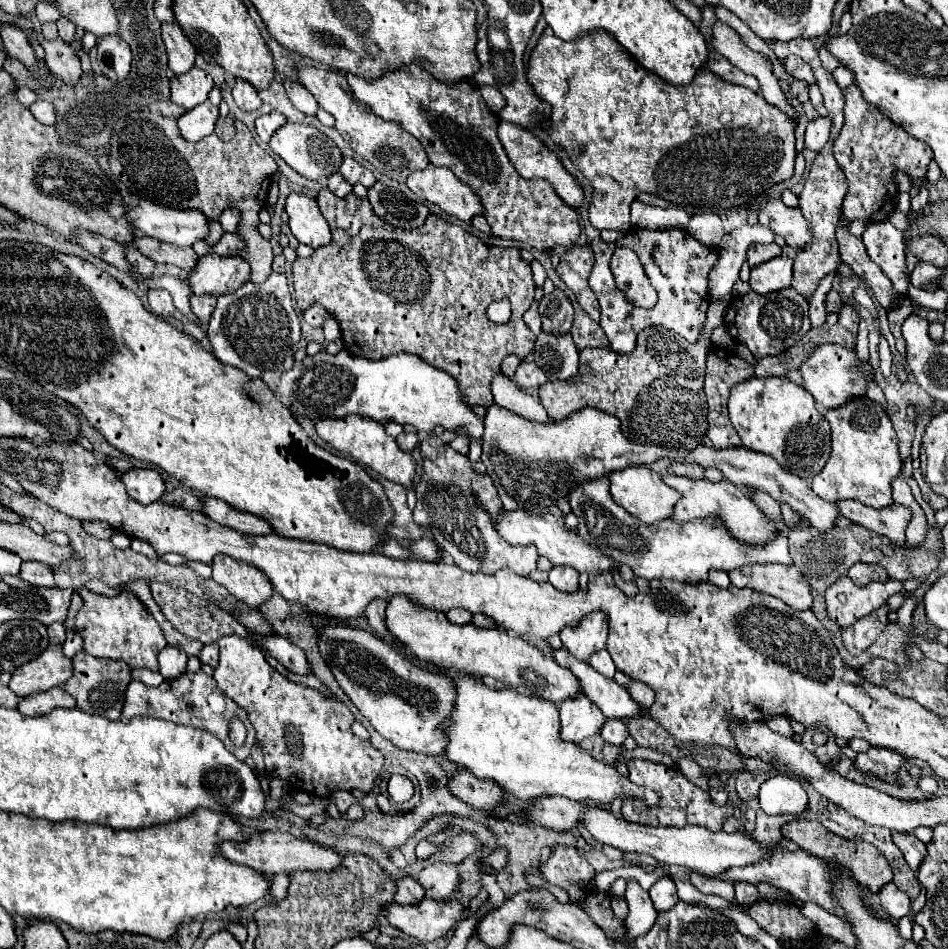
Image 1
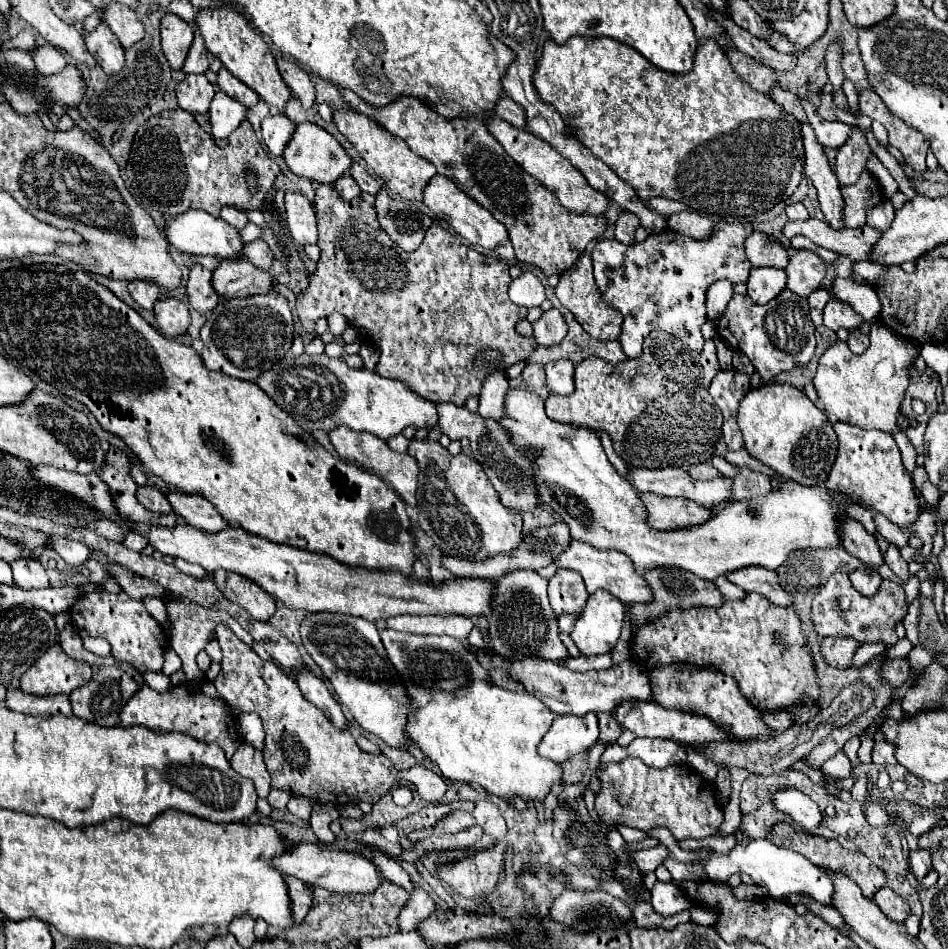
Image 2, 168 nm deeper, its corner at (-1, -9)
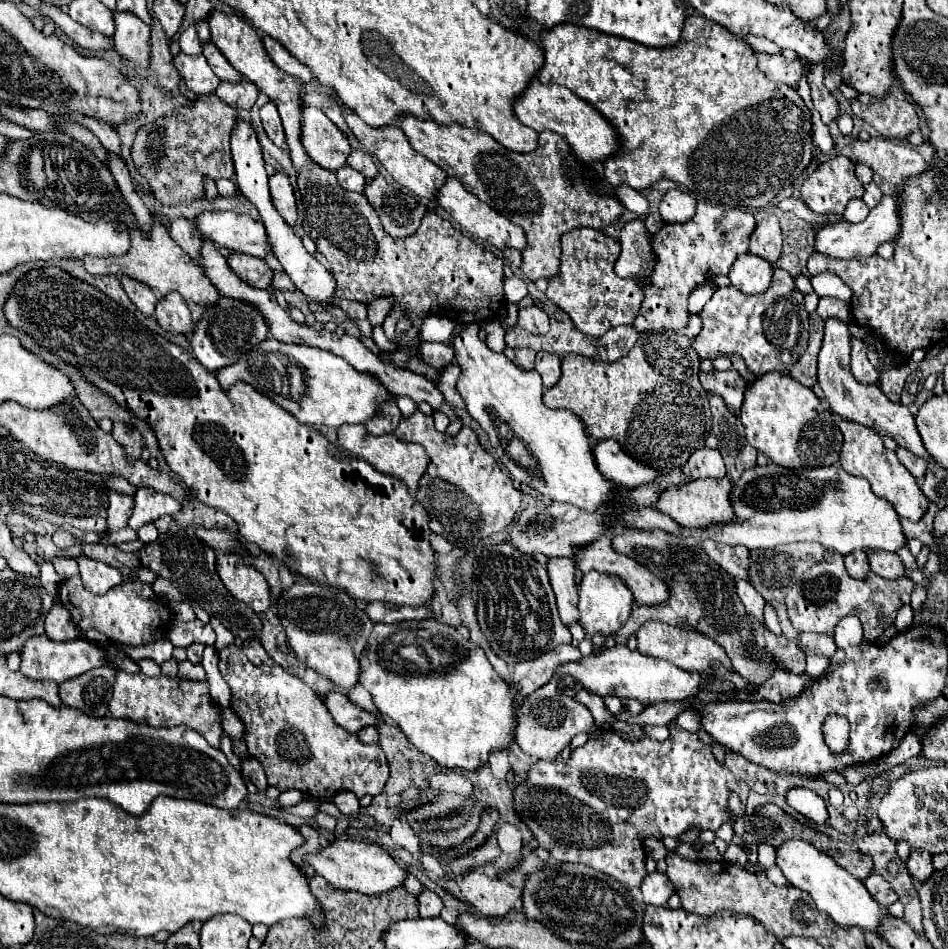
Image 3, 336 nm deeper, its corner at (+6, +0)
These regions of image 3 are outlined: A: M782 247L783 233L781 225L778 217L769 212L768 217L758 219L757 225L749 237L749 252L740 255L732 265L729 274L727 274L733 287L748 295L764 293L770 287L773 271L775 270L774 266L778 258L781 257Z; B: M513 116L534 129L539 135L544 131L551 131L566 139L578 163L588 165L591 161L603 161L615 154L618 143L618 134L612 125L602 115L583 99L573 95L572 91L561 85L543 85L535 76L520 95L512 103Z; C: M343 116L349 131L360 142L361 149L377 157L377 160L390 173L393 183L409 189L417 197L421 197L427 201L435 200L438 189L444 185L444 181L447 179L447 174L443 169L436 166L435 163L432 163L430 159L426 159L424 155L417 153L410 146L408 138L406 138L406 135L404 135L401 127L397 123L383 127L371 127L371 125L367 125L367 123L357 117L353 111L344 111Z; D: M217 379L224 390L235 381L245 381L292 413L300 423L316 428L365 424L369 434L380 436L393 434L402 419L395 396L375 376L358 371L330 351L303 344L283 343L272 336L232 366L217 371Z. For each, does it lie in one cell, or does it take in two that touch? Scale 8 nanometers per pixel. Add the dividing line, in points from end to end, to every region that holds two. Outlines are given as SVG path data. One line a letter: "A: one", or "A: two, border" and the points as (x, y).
A: two, border (749, 252), (764, 258), (773, 267)
B: one
C: one
D: two, border (394, 402), (390, 401), (387, 403), (375, 417), (365, 424)

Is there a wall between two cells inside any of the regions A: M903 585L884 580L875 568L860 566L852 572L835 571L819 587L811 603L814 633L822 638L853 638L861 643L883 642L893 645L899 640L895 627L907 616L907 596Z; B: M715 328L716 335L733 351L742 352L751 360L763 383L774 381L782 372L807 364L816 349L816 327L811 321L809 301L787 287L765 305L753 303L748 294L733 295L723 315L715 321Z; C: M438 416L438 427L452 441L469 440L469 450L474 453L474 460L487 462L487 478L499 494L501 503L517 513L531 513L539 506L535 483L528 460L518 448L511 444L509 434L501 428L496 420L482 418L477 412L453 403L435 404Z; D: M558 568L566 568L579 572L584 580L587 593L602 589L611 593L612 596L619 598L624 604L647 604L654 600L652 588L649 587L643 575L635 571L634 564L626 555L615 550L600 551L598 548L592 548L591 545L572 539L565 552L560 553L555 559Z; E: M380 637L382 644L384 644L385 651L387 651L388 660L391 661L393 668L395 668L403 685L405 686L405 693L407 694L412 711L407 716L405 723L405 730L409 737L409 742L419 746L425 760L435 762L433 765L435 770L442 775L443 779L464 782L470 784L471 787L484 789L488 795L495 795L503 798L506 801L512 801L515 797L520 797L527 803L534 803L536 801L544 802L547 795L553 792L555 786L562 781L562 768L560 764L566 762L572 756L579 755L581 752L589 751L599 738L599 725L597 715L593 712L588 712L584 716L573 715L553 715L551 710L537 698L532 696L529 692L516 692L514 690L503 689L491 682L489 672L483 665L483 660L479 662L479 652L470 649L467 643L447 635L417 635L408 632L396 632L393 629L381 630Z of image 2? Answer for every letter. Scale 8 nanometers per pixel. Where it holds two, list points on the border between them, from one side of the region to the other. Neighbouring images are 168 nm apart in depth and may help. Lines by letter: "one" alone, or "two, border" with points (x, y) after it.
A: two, border (848, 572), (847, 575), (852, 585), (866, 596), (876, 592), (878, 585), (883, 579)
B: one
C: one
D: one
E: two, border (556, 715), (542, 736), (536, 750), (559, 765)

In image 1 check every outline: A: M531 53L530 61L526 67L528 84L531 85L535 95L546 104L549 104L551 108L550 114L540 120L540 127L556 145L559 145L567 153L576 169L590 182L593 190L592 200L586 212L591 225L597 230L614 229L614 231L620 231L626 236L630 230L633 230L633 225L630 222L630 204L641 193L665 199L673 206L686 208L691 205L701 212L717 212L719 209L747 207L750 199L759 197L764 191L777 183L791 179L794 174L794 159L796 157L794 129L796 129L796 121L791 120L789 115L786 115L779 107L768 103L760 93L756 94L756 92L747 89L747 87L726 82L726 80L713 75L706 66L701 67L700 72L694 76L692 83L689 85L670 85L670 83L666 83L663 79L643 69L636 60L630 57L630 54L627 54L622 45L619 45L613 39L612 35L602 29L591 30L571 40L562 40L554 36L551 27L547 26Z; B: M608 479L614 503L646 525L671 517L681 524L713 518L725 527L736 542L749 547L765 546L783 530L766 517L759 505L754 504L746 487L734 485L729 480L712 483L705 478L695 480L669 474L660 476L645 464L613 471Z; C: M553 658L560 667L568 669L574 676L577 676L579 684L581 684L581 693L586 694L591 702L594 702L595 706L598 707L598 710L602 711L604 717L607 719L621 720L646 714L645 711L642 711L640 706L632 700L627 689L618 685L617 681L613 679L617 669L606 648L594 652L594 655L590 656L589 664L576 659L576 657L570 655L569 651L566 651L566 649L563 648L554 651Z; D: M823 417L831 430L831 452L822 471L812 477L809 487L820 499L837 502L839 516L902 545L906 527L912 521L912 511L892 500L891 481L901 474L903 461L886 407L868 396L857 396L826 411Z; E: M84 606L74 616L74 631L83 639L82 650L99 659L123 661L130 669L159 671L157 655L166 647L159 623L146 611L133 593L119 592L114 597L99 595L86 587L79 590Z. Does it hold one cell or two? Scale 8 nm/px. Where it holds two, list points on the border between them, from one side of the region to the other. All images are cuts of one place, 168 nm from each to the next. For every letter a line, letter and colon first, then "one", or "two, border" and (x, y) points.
A: one
B: two, border (663, 476), (662, 479), (675, 489), (680, 496), (673, 505), (672, 516)
C: two, border (589, 663), (595, 670), (612, 678)
D: two, border (837, 502), (845, 498), (852, 498), (875, 507), (893, 504)
E: one

